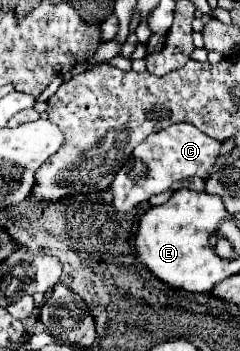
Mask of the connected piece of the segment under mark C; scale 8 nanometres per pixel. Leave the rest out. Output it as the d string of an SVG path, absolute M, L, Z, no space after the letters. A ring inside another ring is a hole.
M186 123L170 125L164 131L148 135L132 151L132 155L122 165L122 169L118 171L118 175L110 185L114 195L114 207L118 207L118 211L134 211L138 203L148 201L152 195L160 191L166 191L174 181L188 177L210 179L210 175L216 171L220 149L222 149L222 141L210 139L194 125L186 125Z

